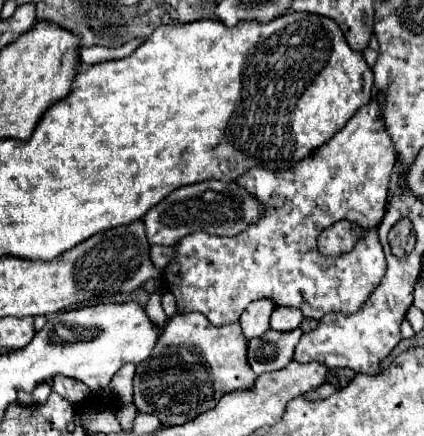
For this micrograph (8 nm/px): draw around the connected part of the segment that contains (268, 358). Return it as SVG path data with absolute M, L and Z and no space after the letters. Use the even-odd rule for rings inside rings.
M301 330L293 332L265 332L261 338L253 338L247 348L247 364L259 376L285 368L293 360L293 350L301 338Z

